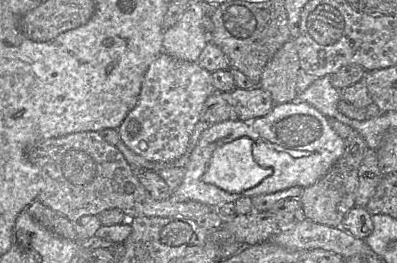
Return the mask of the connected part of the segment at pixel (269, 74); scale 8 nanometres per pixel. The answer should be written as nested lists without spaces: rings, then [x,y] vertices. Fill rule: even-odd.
[[[291,38],[285,44],[283,44],[283,46],[274,54],[272,59],[267,63],[263,70],[259,86],[271,95],[275,104],[296,101],[298,100],[296,83],[299,70],[299,57],[294,39]]]

